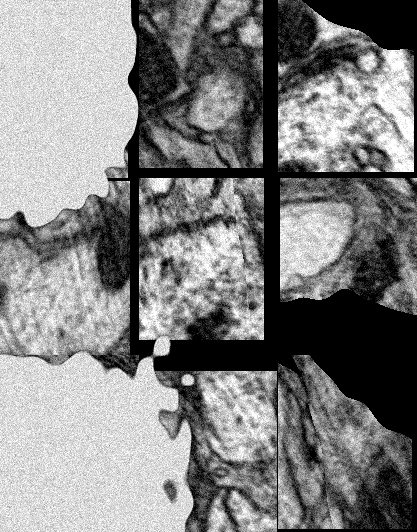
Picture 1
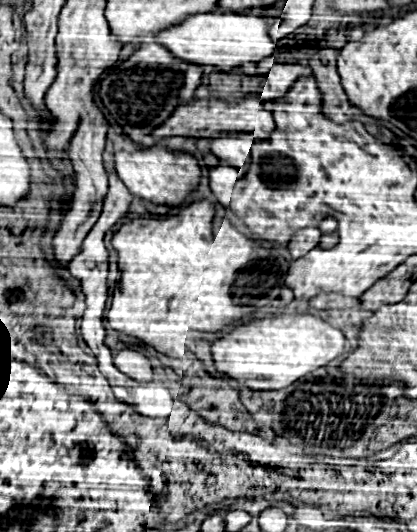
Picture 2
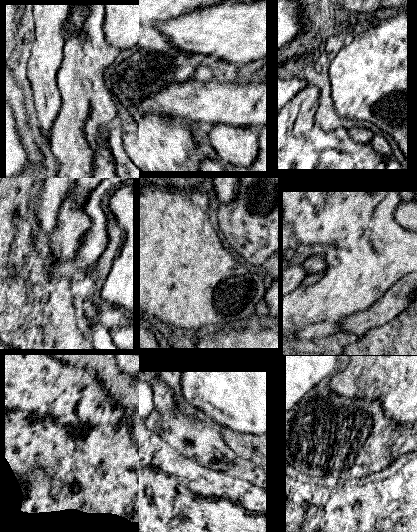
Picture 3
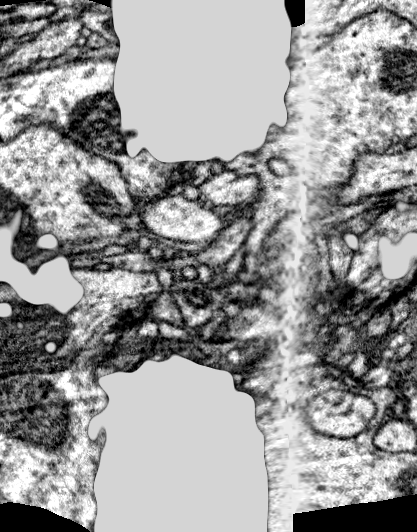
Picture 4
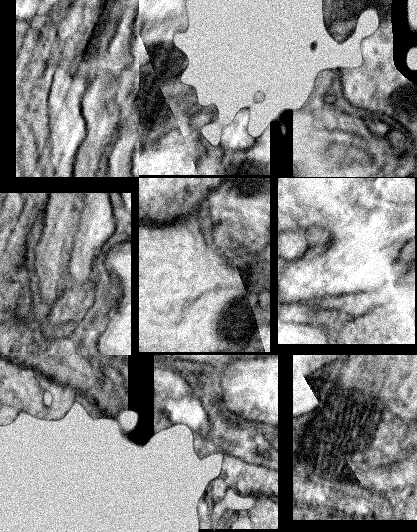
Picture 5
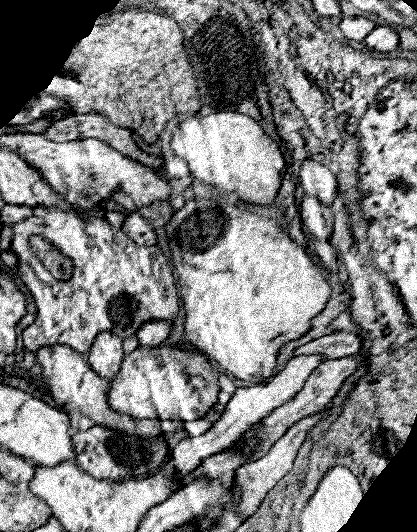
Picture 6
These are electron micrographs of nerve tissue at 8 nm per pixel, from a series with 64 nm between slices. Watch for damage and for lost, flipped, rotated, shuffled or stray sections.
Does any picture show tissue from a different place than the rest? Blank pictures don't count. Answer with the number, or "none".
4

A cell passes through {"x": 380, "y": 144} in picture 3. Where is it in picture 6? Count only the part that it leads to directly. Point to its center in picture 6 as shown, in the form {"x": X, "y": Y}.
{"x": 4, "y": 239}

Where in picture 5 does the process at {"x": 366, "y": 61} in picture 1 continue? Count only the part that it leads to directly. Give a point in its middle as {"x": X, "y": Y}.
{"x": 398, "y": 185}

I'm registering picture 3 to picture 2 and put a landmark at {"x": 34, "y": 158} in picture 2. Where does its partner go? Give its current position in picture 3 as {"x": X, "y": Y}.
{"x": 44, "y": 137}

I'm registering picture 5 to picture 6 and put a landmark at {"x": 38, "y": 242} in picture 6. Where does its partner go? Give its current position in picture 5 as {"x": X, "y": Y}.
{"x": 363, "y": 160}

